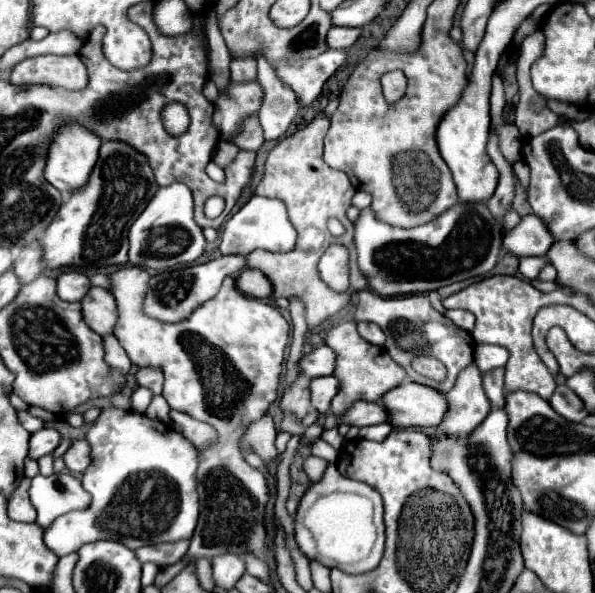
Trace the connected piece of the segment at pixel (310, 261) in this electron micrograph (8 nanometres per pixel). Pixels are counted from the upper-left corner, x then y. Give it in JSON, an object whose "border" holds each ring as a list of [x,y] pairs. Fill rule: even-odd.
{"border":[[[319,114],[309,126],[303,130],[283,138],[267,156],[265,162],[265,174],[257,186],[257,194],[265,198],[277,198],[283,200],[287,206],[289,220],[293,228],[297,230],[297,244],[291,252],[273,254],[267,250],[255,250],[247,256],[249,268],[259,268],[273,284],[273,298],[289,298],[299,296],[305,302],[307,310],[307,324],[309,328],[317,328],[323,320],[337,314],[341,308],[347,306],[353,290],[367,288],[367,280],[363,280],[363,274],[359,272],[355,264],[355,244],[351,240],[351,220],[347,220],[345,210],[351,206],[351,196],[355,194],[355,186],[349,182],[345,172],[333,170],[323,162],[323,138],[329,130],[329,118],[325,114]],[[337,218],[345,226],[345,234],[335,238],[327,230],[327,220]],[[341,242],[349,250],[349,270],[351,270],[351,288],[345,294],[337,294],[317,274],[317,260],[323,256],[323,252],[335,244]]]}

